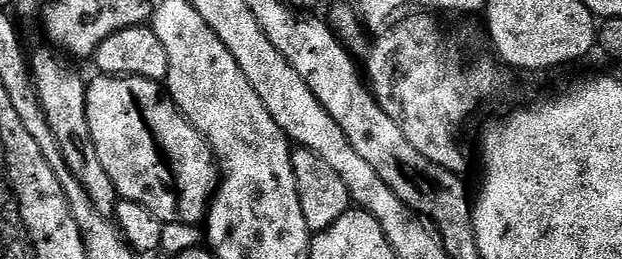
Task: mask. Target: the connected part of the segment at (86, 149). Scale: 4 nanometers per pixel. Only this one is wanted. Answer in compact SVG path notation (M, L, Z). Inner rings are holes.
M44 44L41 50L31 51L30 54L32 83L36 85L40 103L46 112L50 132L54 132L58 148L62 148L62 160L66 160L66 168L74 172L74 180L82 184L86 196L90 196L90 204L94 204L94 208L102 216L111 219L116 213L118 195L110 176L106 176L106 168L102 168L102 160L98 160L94 136L90 136L90 124L86 120L86 78L71 64L73 65L61 51Z

